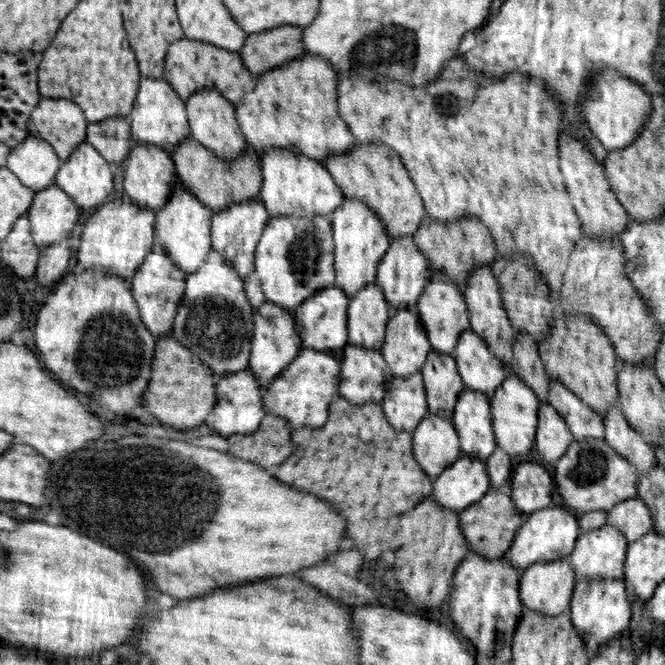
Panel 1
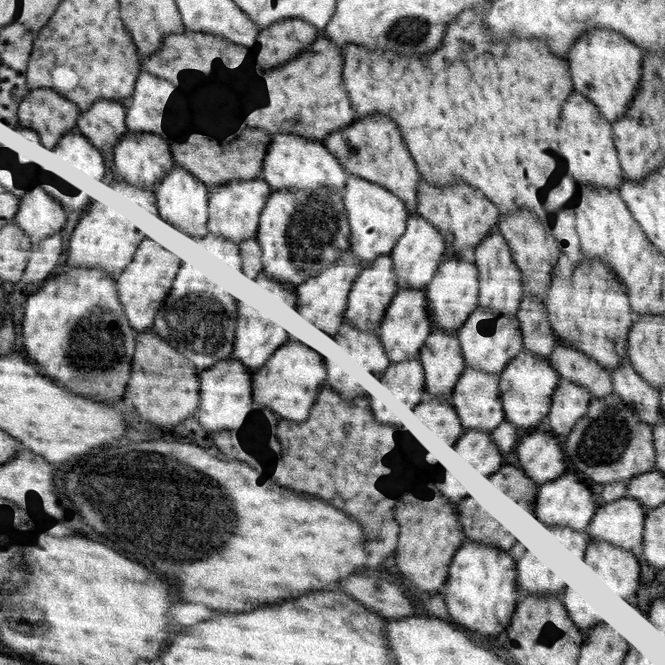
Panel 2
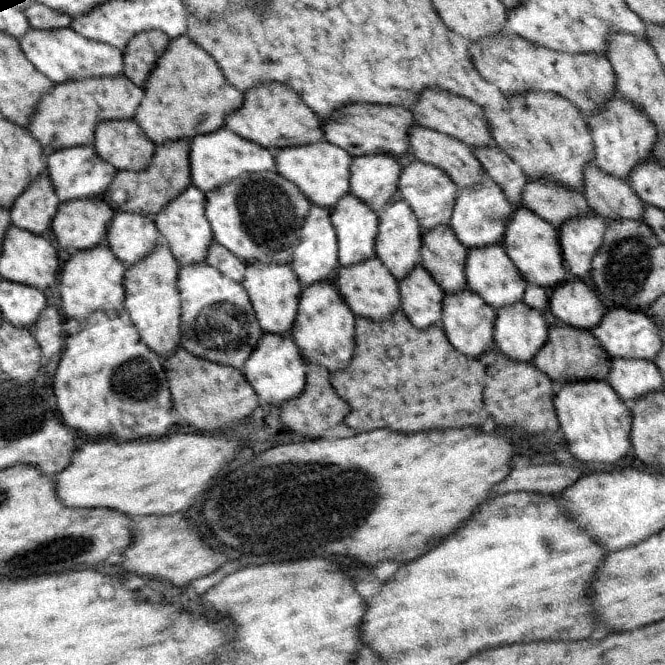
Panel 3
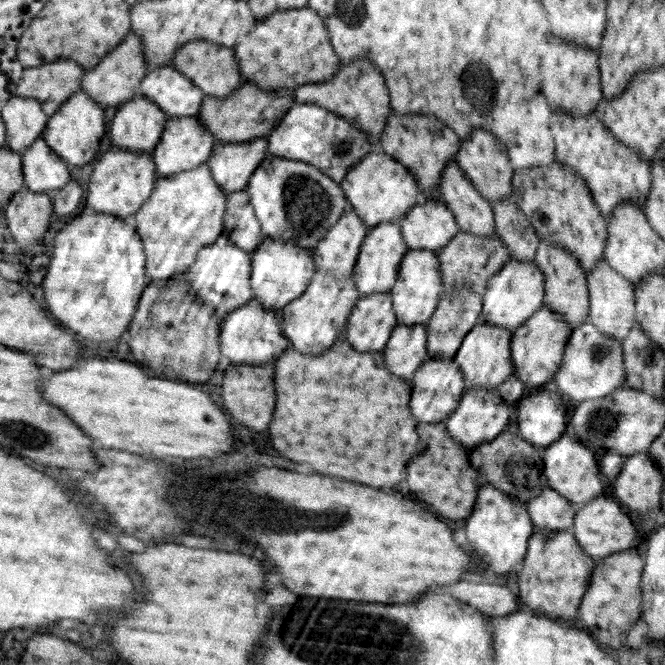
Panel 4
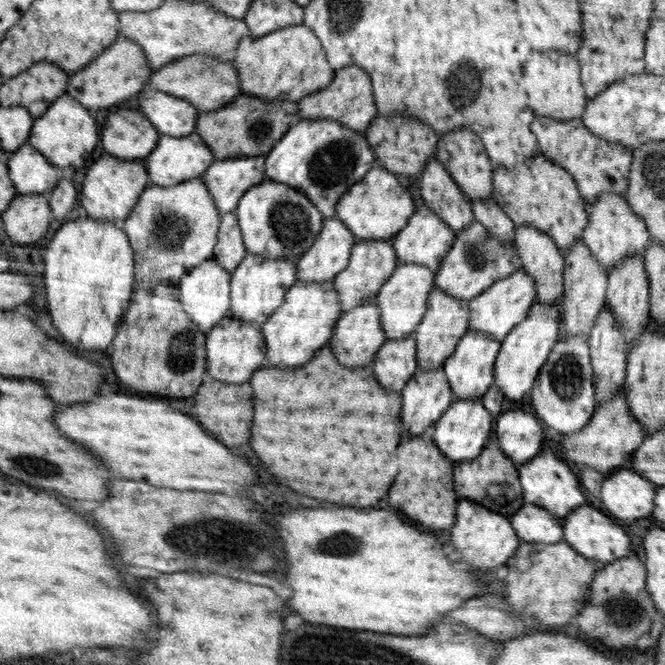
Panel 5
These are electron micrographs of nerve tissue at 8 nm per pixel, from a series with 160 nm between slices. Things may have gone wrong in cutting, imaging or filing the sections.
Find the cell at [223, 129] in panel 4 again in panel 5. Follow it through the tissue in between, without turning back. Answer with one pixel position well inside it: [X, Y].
[249, 126]

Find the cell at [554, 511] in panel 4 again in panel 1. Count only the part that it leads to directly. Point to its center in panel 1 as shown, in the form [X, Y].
[546, 587]

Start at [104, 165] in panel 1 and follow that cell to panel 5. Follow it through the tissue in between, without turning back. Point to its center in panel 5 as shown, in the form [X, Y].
[66, 137]

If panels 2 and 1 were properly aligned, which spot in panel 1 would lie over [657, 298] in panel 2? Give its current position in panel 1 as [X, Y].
[641, 312]

